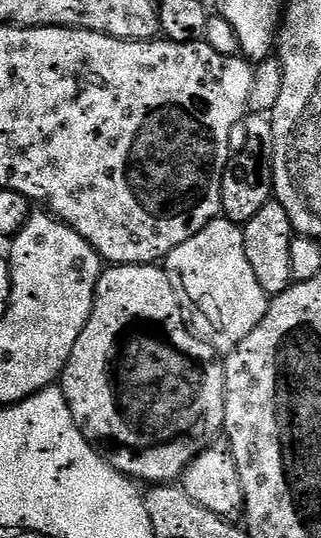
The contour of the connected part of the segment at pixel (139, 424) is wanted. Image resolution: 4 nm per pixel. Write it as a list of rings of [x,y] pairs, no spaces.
[[[123,263],[110,265],[103,270],[98,278],[94,290],[94,304],[92,313],[88,317],[88,325],[80,333],[76,341],[76,349],[72,349],[72,357],[68,357],[68,365],[62,370],[60,386],[64,397],[68,401],[68,409],[72,409],[72,417],[84,433],[84,437],[96,448],[108,462],[123,475],[131,480],[147,479],[150,485],[166,485],[171,481],[181,480],[186,466],[196,458],[205,447],[219,438],[223,430],[224,405],[226,404],[226,365],[220,358],[219,352],[214,350],[211,343],[207,343],[200,335],[194,334],[183,311],[176,289],[161,266],[149,263]]]

